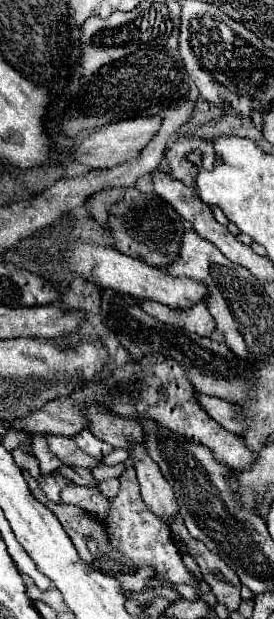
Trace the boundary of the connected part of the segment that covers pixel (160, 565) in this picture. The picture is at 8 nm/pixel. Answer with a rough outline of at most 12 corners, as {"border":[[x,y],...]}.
{"border":[[136,470],[110,502],[106,554],[156,578],[198,586],[182,564],[170,526],[140,496]]}

